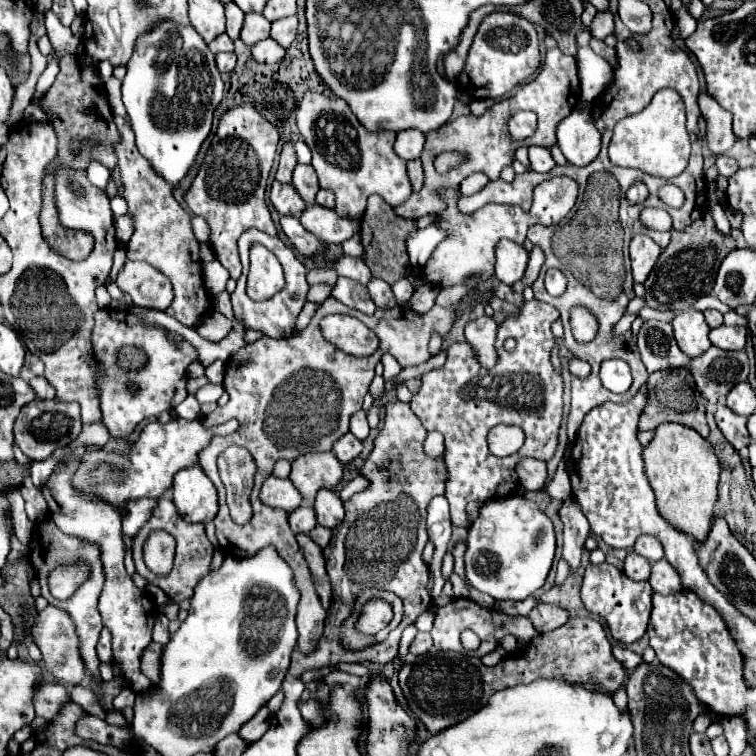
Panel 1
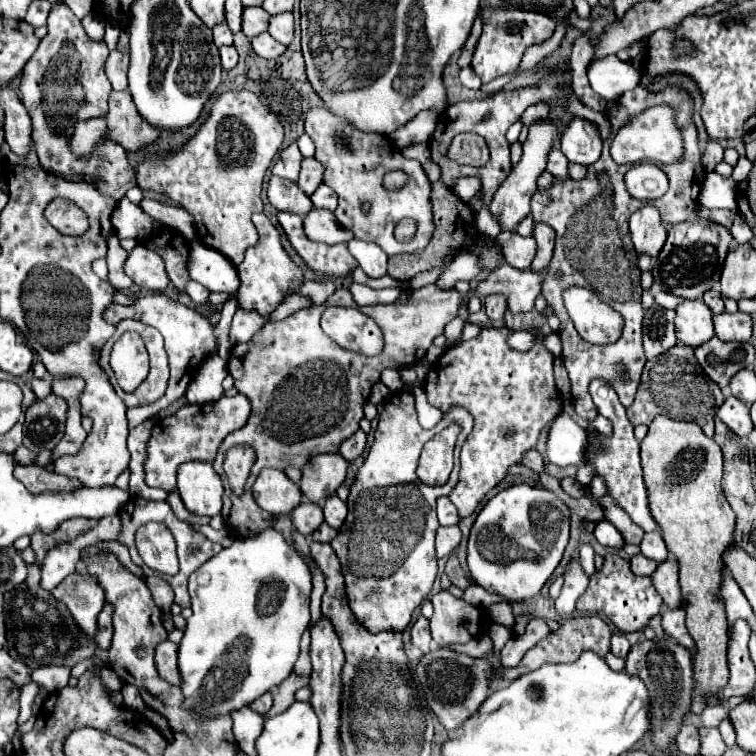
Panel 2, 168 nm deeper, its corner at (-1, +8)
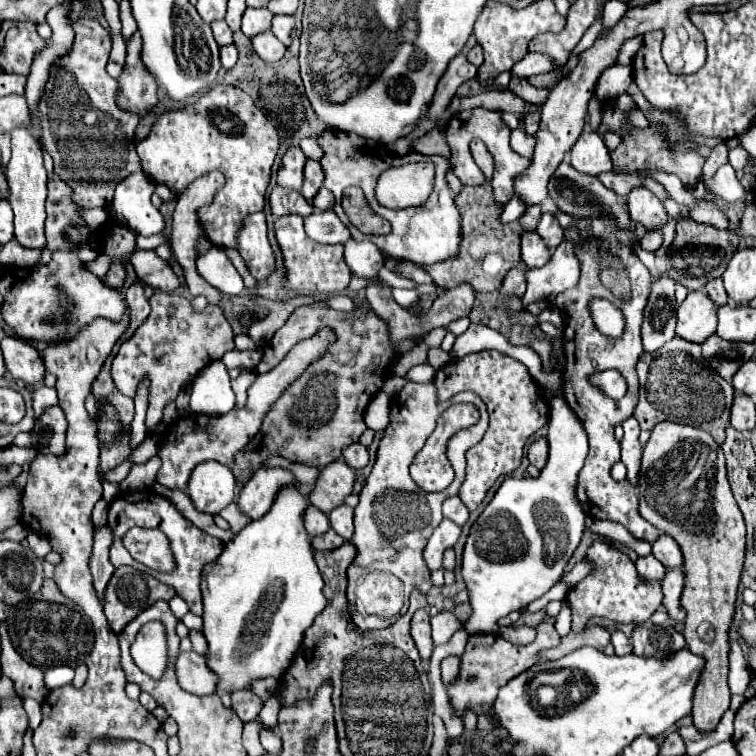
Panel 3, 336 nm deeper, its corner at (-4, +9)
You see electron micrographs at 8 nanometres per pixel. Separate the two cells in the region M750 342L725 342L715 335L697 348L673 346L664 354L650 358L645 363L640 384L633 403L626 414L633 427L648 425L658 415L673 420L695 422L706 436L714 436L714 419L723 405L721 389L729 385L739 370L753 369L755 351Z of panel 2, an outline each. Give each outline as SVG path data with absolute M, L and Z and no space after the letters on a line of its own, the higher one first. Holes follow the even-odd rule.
M715 335L694 348L697 363L720 389L729 385L739 370L753 369L755 351L750 342L725 342Z
M685 345L673 346L664 354L650 358L645 363L640 384L633 403L626 407L626 414L633 427L648 425L658 415L673 420L695 422L706 436L714 436L714 419L724 397L715 382L703 373L697 363L694 348Z

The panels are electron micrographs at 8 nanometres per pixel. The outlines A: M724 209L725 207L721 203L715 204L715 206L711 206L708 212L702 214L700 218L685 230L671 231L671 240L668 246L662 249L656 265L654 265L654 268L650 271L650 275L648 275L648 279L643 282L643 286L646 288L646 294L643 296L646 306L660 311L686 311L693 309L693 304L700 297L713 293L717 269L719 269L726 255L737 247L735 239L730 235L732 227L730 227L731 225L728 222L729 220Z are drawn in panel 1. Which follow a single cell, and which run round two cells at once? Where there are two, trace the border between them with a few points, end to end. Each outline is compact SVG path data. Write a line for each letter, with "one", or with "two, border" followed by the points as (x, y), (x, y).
A: two, border (708, 211), (714, 225), (730, 237)

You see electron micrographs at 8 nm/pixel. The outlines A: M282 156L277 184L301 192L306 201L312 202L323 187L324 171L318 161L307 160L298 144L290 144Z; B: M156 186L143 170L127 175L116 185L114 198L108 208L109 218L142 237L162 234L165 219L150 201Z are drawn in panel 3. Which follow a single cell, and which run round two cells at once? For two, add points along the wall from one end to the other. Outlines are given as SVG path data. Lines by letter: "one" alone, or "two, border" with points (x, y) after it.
A: two, border (307, 160), (302, 170), (301, 191)
B: one

